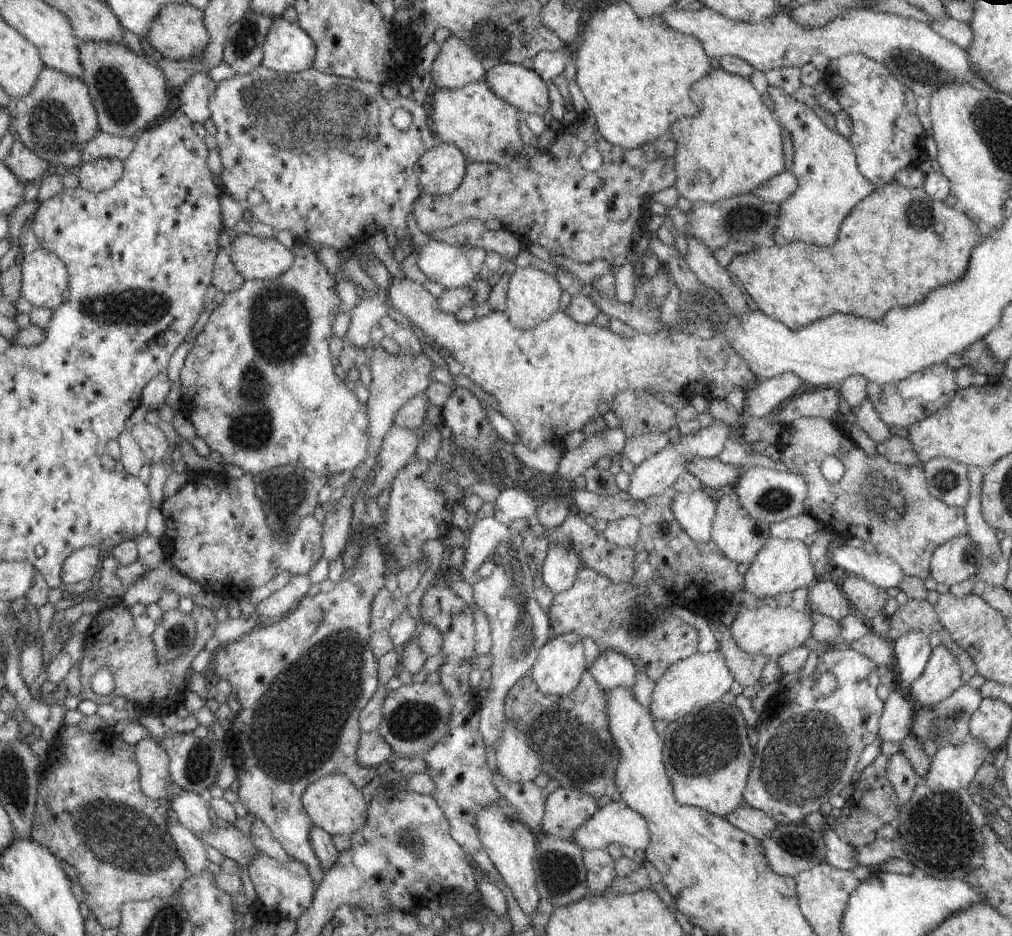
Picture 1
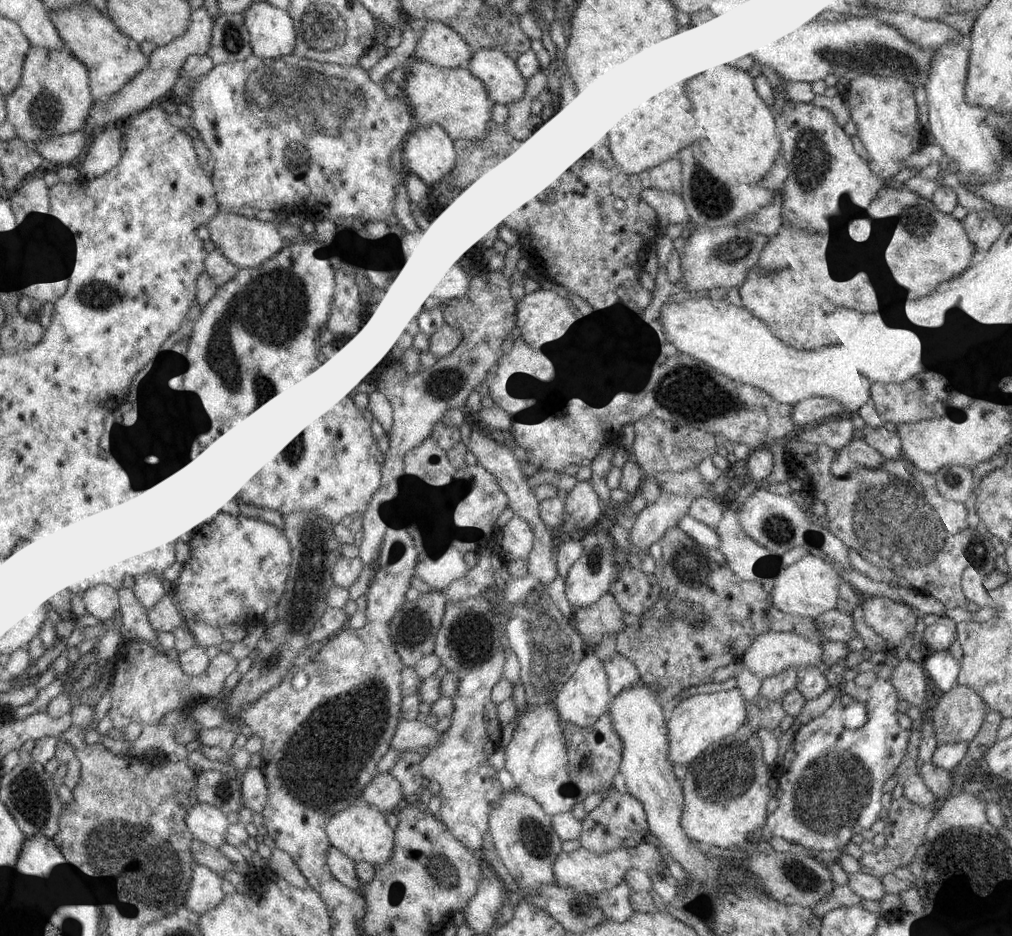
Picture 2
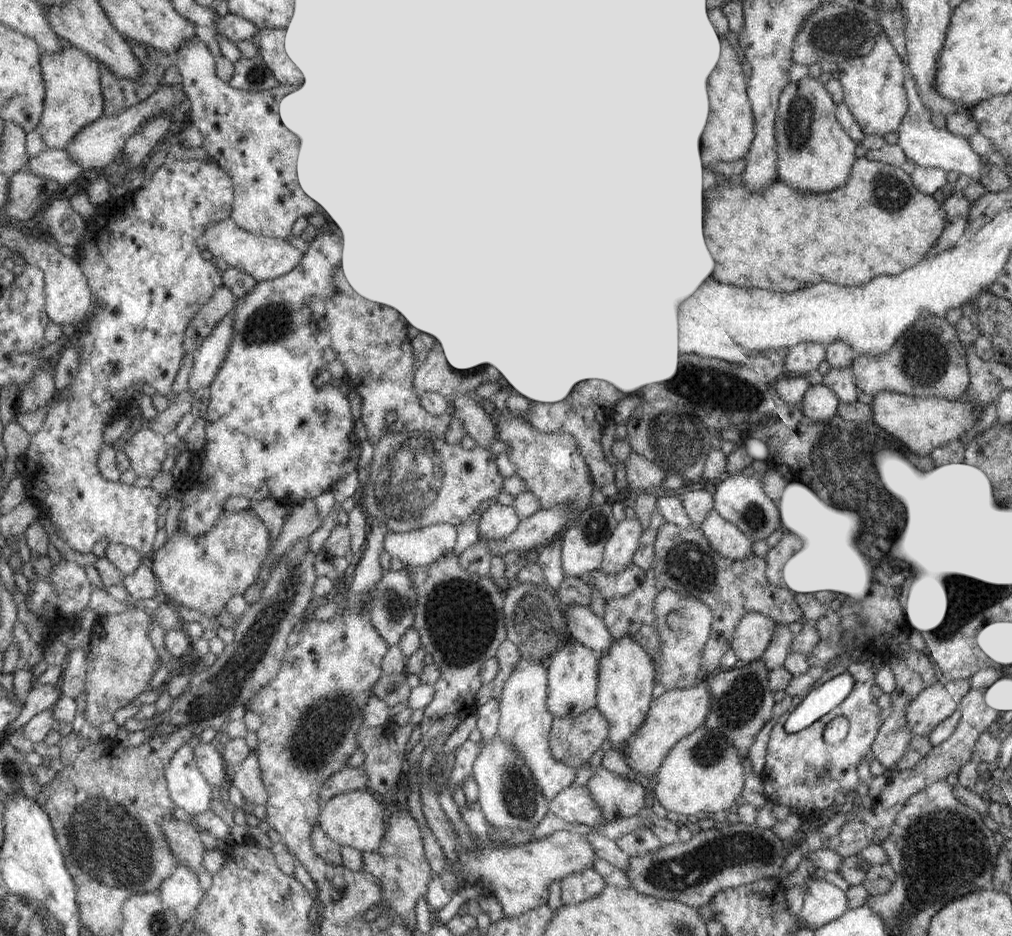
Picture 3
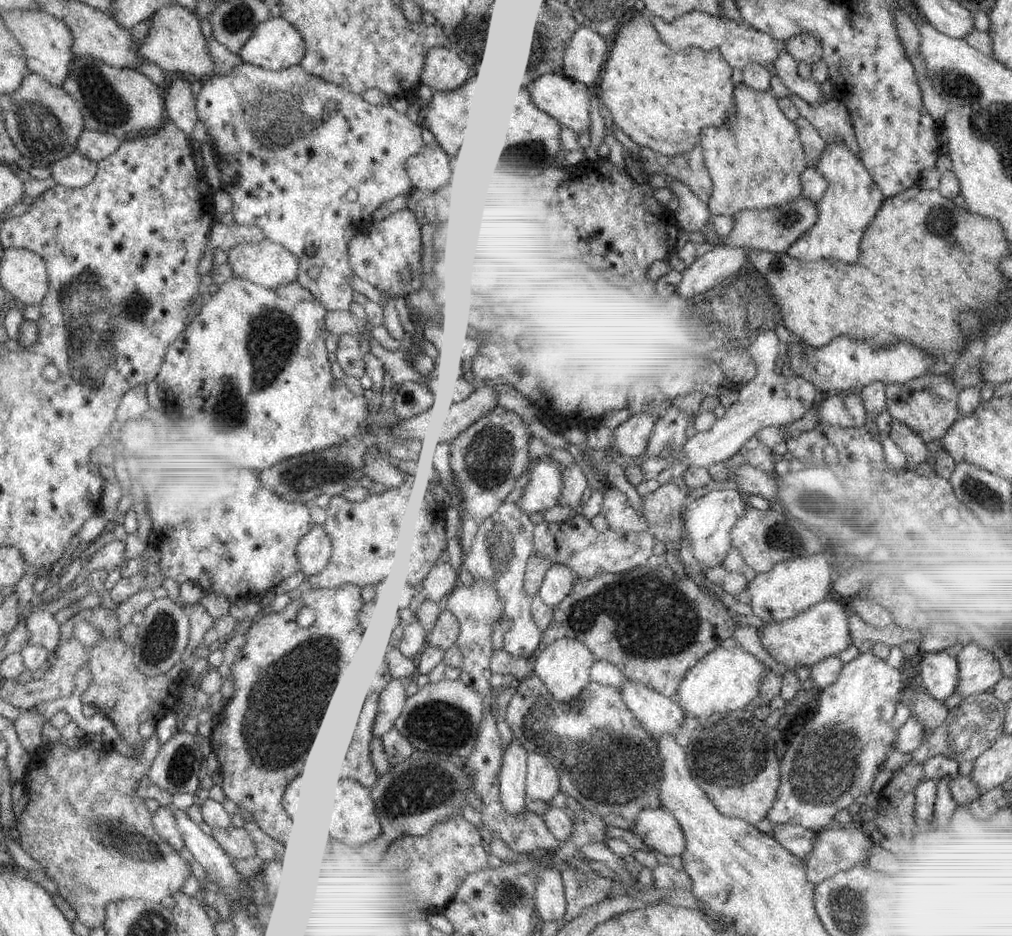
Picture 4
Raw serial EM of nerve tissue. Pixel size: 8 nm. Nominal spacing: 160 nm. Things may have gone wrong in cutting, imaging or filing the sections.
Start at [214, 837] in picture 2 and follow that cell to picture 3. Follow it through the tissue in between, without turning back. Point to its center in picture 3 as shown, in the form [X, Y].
[192, 792]

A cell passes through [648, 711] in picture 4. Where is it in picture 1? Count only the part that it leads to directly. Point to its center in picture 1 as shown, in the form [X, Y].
[611, 670]

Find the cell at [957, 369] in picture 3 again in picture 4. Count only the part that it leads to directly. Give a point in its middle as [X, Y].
[929, 406]

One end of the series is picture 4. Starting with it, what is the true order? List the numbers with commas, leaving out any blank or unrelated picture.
4, 1, 2, 3

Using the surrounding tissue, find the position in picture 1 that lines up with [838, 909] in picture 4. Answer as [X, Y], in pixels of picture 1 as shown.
[812, 903]

